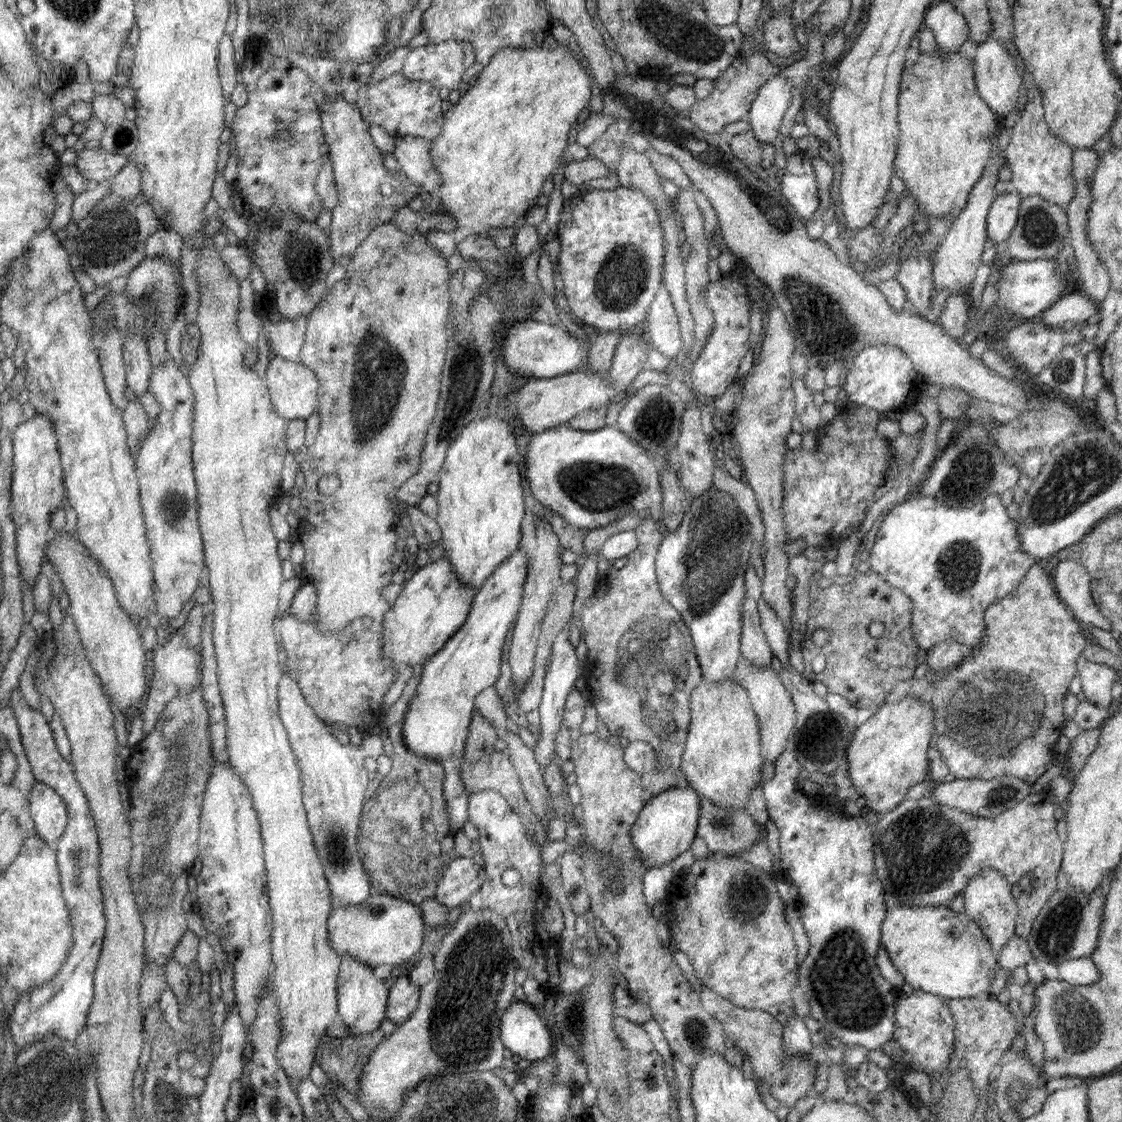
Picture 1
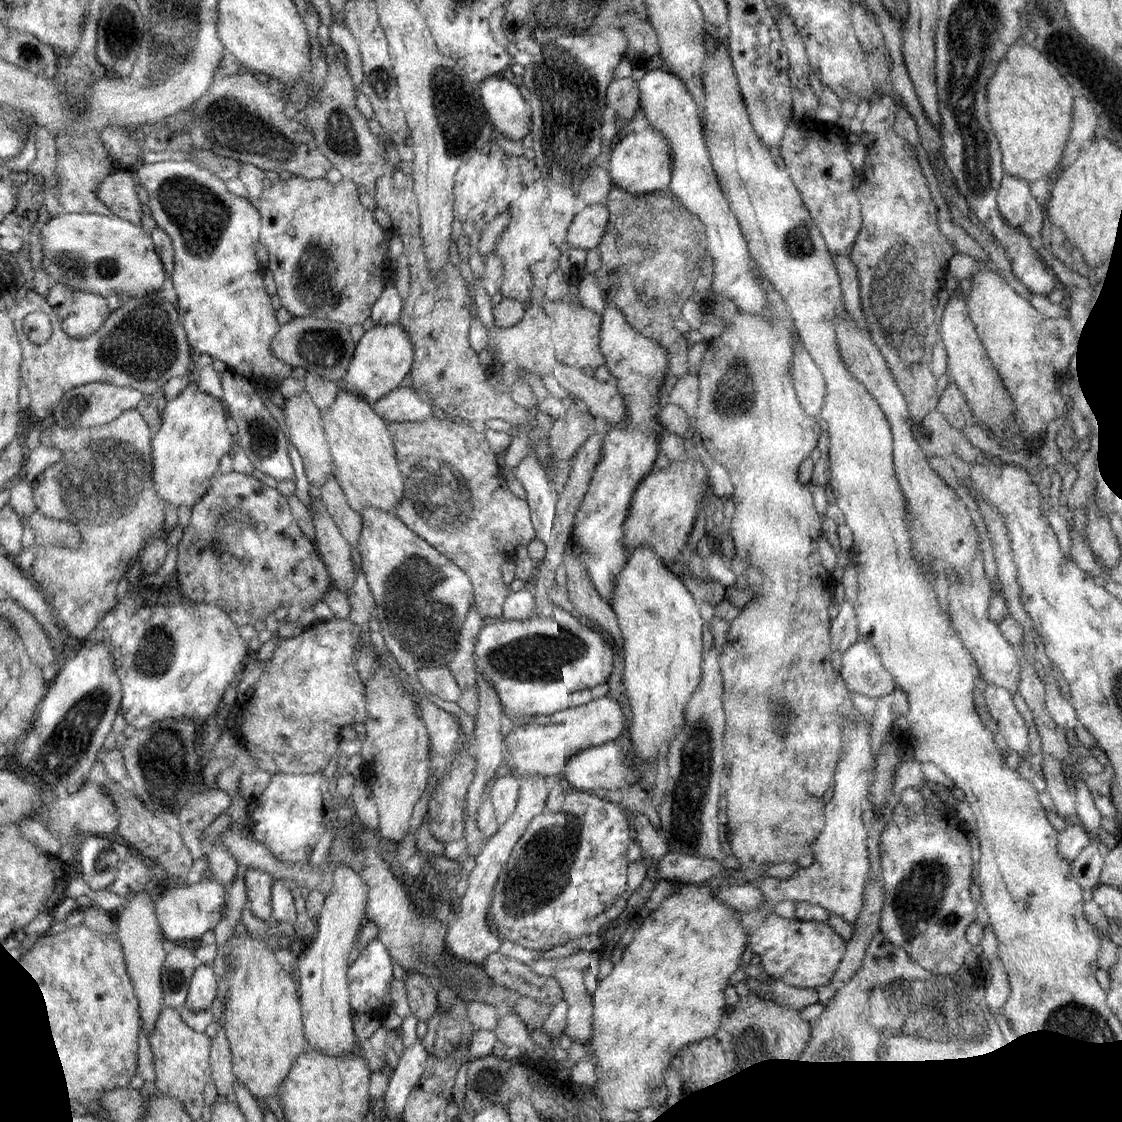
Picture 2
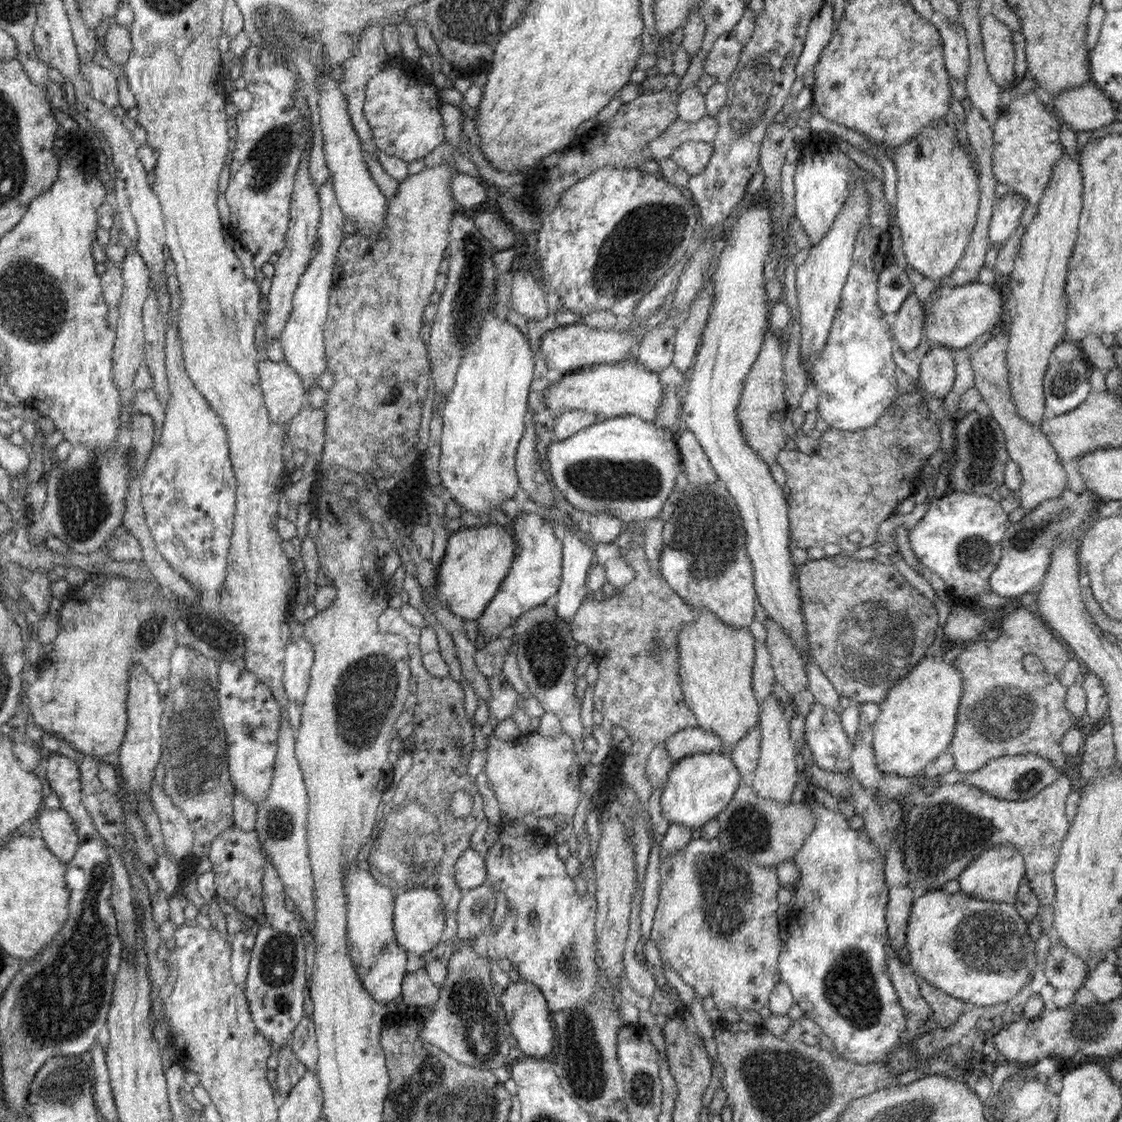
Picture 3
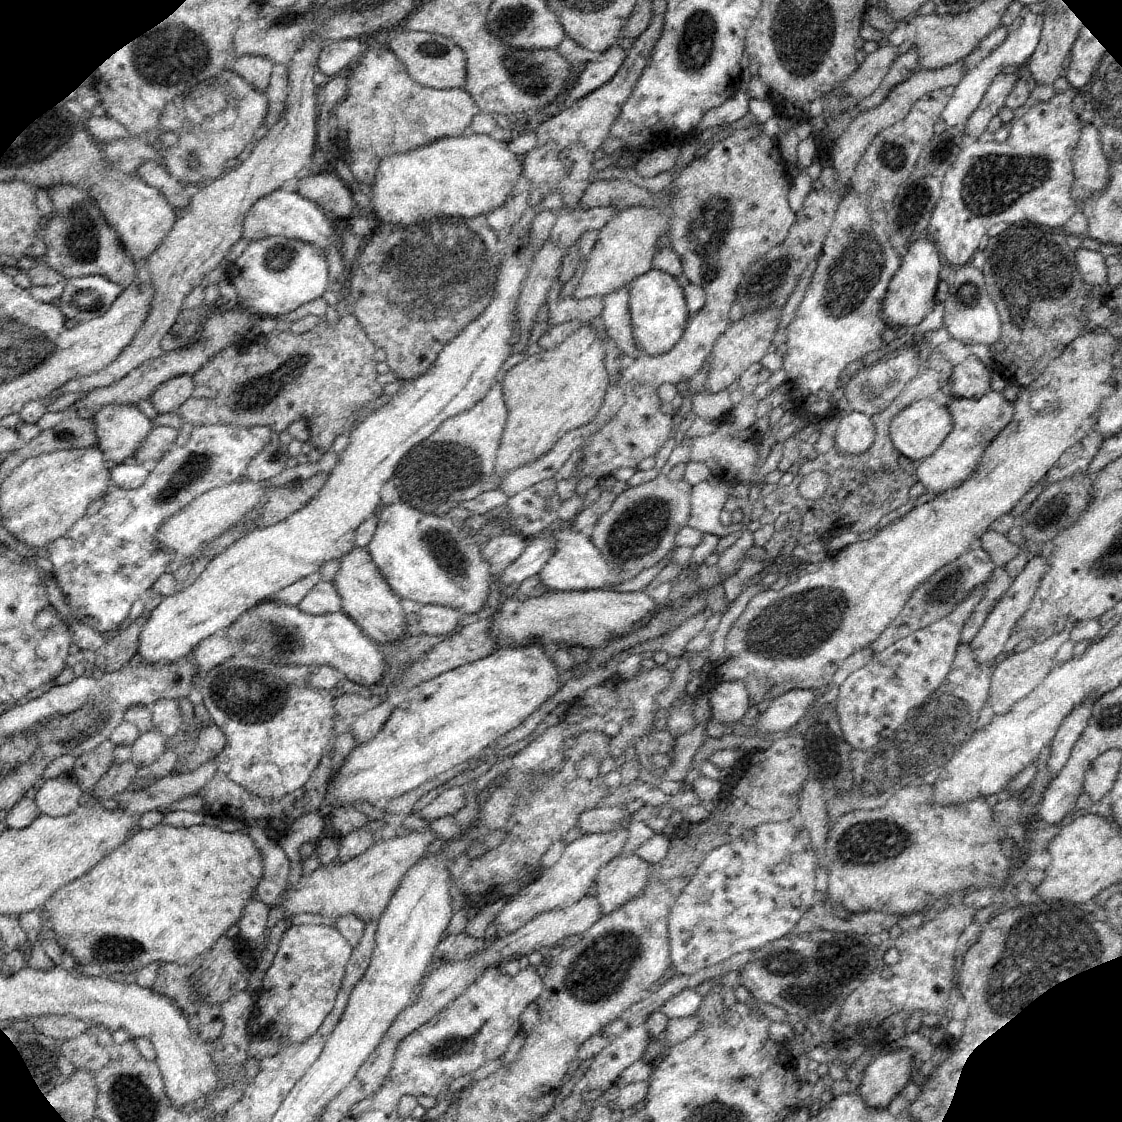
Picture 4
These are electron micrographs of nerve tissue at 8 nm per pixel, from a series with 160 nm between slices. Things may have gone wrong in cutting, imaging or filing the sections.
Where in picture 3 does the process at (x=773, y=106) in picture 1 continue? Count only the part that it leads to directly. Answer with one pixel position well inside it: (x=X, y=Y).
(x=820, y=35)

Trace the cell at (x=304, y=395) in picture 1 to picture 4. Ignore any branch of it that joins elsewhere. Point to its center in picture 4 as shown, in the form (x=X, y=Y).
(x=621, y=879)

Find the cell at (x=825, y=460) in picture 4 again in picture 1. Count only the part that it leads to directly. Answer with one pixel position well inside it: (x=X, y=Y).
(x=407, y=843)

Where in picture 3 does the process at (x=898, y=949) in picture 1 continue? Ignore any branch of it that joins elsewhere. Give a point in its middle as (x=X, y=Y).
(x=981, y=952)

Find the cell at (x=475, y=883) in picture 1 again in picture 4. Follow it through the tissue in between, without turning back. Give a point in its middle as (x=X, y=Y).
(x=856, y=432)

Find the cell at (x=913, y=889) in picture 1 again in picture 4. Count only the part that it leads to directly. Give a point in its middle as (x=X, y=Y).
(x=516, y=81)

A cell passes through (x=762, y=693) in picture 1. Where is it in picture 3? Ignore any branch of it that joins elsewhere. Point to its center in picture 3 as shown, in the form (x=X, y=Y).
(x=776, y=776)

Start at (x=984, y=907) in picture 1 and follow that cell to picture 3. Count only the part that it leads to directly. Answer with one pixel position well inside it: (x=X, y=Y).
(x=996, y=876)

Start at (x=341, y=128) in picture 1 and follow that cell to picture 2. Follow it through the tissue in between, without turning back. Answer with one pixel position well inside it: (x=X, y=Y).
(x=833, y=882)

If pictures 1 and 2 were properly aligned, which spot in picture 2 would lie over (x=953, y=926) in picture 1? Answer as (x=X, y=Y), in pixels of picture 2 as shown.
(x=109, y=275)

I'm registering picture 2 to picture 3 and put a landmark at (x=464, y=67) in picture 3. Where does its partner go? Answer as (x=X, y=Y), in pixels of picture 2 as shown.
(x=740, y=1005)

